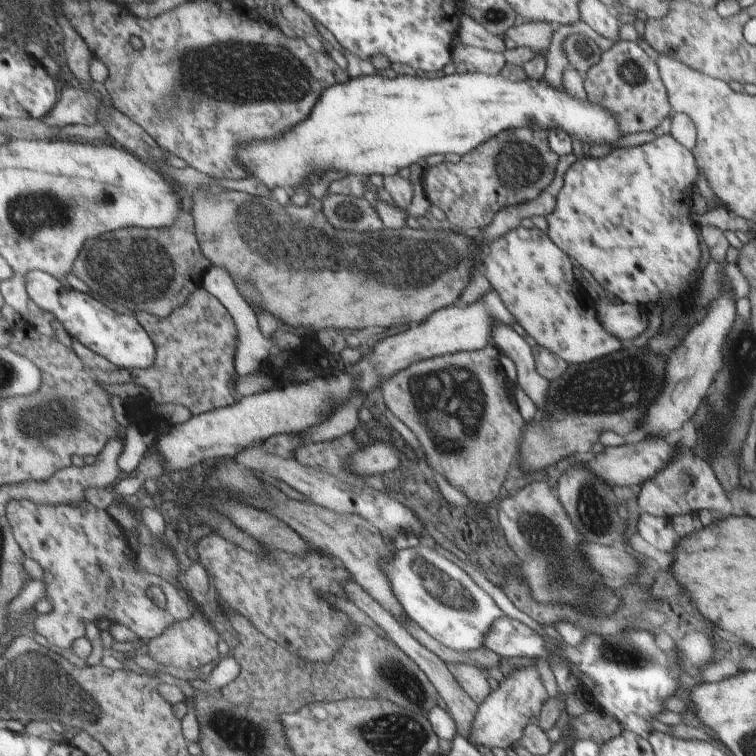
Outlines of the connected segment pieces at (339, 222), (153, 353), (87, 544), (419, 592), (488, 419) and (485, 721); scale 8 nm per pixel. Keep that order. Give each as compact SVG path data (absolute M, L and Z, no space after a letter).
M328 194L322 201L323 212L336 230L360 234L382 228L382 220L365 197Z
M31 270L26 280L30 299L40 309L51 312L70 335L91 350L121 369L150 369L156 364L159 349L137 316L119 314L98 298L67 287L59 278L46 271Z
M27 499L9 504L9 521L17 541L26 556L45 568L45 585L53 611L36 618L36 630L52 645L73 650L76 639L86 637L88 624L93 620L110 620L123 624L146 640L162 636L172 624L195 616L190 601L168 579L138 568L138 554L131 545L127 530L107 510L97 508L89 501L38 505Z
M422 544L396 550L390 558L384 557L379 564L381 571L389 579L393 593L402 605L406 616L417 622L432 638L457 651L472 652L486 646L486 636L492 624L502 617L502 610L482 588L474 584L474 580L466 572L462 572L458 565Z
M490 342L477 351L432 357L398 371L380 386L385 405L420 441L428 466L472 502L483 506L493 506L498 501L498 490L516 458L524 428L524 420L512 402L513 396L508 394L509 382L498 364L498 354L501 352Z
M536 665L513 670L512 674L499 682L498 688L485 698L478 707L471 736L467 739L474 747L477 744L488 748L512 748L523 736L532 716L539 716L542 704L549 699Z

